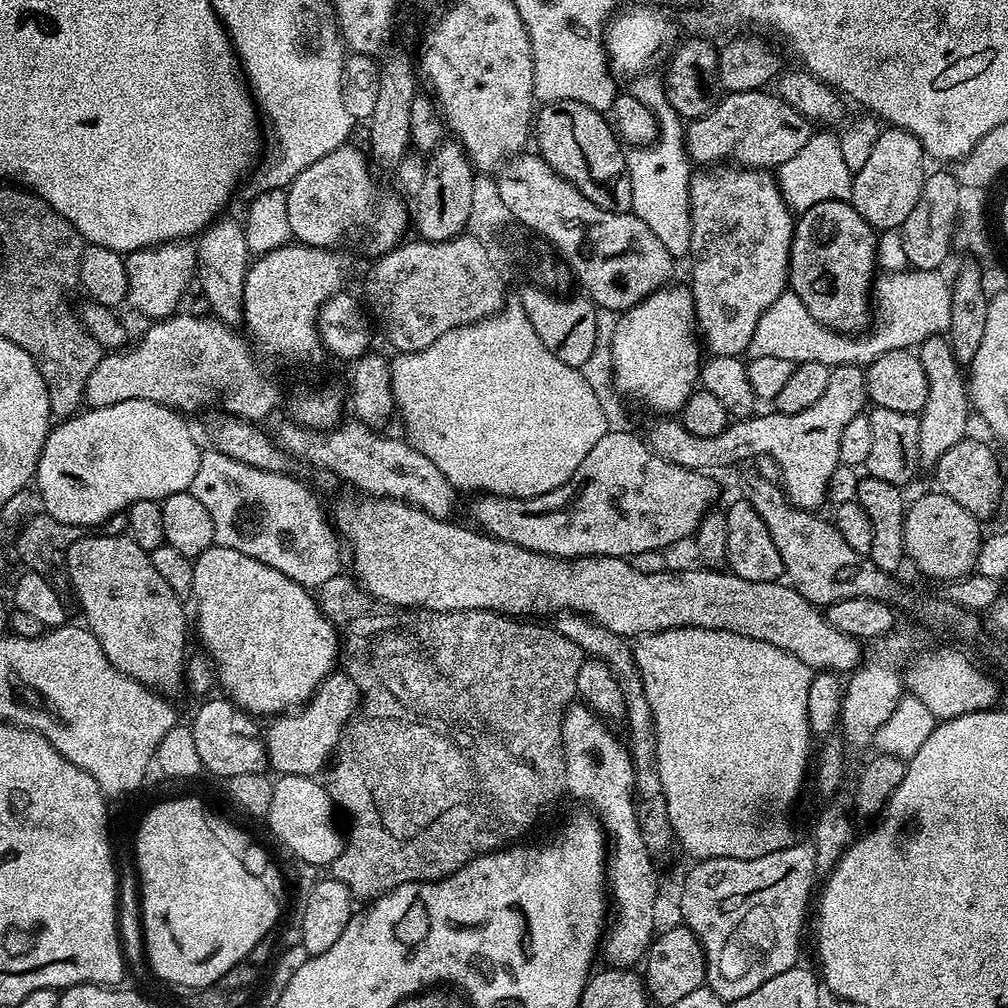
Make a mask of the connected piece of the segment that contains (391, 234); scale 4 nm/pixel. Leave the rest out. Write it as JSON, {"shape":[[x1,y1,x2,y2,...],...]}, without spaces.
{"shape":[[345,146,326,154,326,158,318,158,314,166,306,166,306,170,302,170,302,174,298,174,298,178,294,178,294,182,288,185,286,189,288,225,293,237,299,243,329,250,340,246,340,243,357,228,365,250,372,255,372,258,379,258,405,239,404,231,407,228,409,231,410,228,410,208,409,205,403,204,405,201,395,191,391,190,385,196,380,196,379,190,376,189,376,180,368,169,369,157,367,155,364,157,358,149,352,147]]}

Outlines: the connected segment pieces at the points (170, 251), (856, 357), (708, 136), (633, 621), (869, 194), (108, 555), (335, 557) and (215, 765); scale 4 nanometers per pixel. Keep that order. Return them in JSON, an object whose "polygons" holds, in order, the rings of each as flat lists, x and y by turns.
{"polygons":[[[170,240,167,244,153,244,150,248,139,248,124,256,126,278,128,279,127,303,133,304,149,321,158,321,171,316,181,306,180,299,188,283,197,275,196,247,192,242]],[[939,271,922,272,888,272,881,275,874,284,874,304,880,320,871,325,863,334,835,332,818,322,802,306,802,298,791,290,785,290,758,318,758,326,754,326,754,338,750,339,747,355,751,359,763,357,779,357,789,359,794,365,806,362,822,362,829,368,840,364,859,364,867,366,890,350,912,350,927,336,947,333,950,326,951,294,949,281,940,277]],[[752,89,722,96,704,116,693,119,684,134,688,159,695,163,697,160,700,166,731,162,745,168,776,170,781,164,790,162,814,134,810,121,771,91]],[[365,495,364,500,340,500,336,504,336,516,334,512,334,524,339,535,343,537,352,547,352,568,354,579,363,591,369,596,376,597,377,600,391,604,397,608,425,608,428,612,469,612,470,610,484,610,485,612,498,612,513,618,528,618,531,612,552,612,559,614,562,612,579,612,581,616,587,616,595,624,606,626,614,634,625,638,639,637,641,634,651,634,654,632,665,632,671,628,709,628,710,630,730,630,734,634,742,634,746,638,755,640,765,640,770,642,770,646,778,646,778,650,786,650,786,654,794,654,794,658,802,661,806,667,813,670,829,670,837,674,848,674,860,667,862,657,860,657,861,641,855,639,850,634,844,634,842,630,836,630,830,626,827,615,819,607,811,604,788,582,750,582,746,578,738,578,730,570,716,571,703,566,696,568,684,568,681,572,671,572,665,570,658,574,642,574,634,570,634,566,622,556,577,556,575,558,565,558,562,556,547,556,534,550,526,550,520,544,514,542,502,542,498,538,487,535,475,527,463,528,452,520,439,520,414,506,404,504,401,500,387,500,385,496]],[[891,126,881,131,880,137,874,142,874,150,870,150,870,158,852,178,850,202,871,228,896,230,906,222,906,218,910,218,910,210,914,210,914,202,918,202,918,194,922,194,926,175,924,160,924,147,918,138,914,138,914,134]],[[126,534,110,536,81,535,79,540,69,544,65,552,65,573,68,582,76,594,76,600,84,611,83,623,89,632,98,638,98,646,102,646,102,654,110,658,110,662,122,674,131,680,144,684,147,688,161,694,176,692,186,680,186,655,184,656,184,638,190,632,190,624,184,621,184,608,181,597,170,590,165,580,154,570,151,555,138,546]],[[204,450,201,451,198,474,194,474,190,491,210,513,210,522,214,522,214,541,219,547,238,550,238,554,246,554,266,566,274,566,274,570,286,574,286,578,309,590,319,590,322,582,341,575,341,537,329,513,327,516,320,509,319,498,302,481,295,480,292,474,262,470,221,452]],[[219,699,206,701,190,719,203,771,212,776,221,776,225,781,234,778,234,774,258,774,265,771,269,767,268,749,264,747,261,729,256,729,257,721,231,700]]]}

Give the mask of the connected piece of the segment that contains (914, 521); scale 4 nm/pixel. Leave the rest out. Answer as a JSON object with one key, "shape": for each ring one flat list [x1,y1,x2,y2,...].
{"shape":[[939,490,907,505,904,513,904,554,924,576,932,580,963,580,976,572,976,559,980,557,982,531,977,517,971,516,954,498]]}

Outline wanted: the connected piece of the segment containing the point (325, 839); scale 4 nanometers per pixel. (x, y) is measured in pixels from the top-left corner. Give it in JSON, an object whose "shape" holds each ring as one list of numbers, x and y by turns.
{"shape":[[280,776,274,783,274,798,270,798,266,823,302,863,331,866,344,848,345,837,341,829,340,832,336,829,337,813,328,789,318,781,311,776]]}

